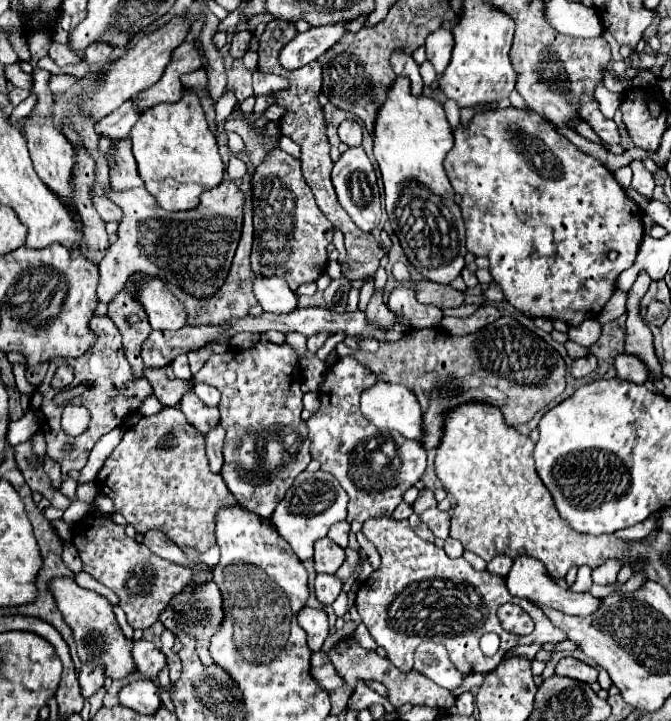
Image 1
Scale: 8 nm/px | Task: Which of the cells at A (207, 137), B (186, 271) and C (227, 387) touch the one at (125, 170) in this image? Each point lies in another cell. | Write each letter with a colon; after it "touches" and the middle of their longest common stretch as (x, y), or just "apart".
A: touches (136, 161)
B: touches (126, 190)
C: apart

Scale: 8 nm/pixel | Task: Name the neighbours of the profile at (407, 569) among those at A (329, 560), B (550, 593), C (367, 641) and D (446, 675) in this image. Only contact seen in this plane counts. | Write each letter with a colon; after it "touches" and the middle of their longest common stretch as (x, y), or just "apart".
A: apart
B: touches (517, 596)
C: touches (370, 633)
D: touches (444, 648)

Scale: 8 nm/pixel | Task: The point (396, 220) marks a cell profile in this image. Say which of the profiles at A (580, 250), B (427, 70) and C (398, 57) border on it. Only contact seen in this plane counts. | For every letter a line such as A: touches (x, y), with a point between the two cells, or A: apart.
A: touches (443, 164)
B: touches (430, 97)
C: touches (410, 84)

